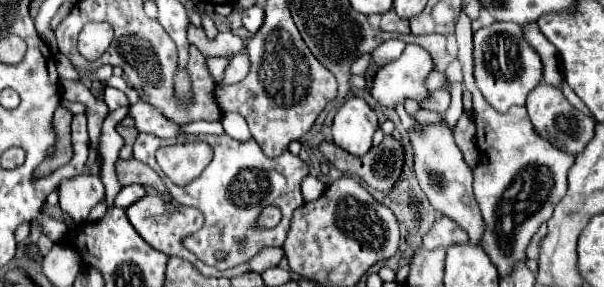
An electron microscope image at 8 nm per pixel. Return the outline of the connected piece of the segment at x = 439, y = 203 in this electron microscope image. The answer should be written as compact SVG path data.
M446 120L438 124L418 124L418 130L410 130L408 136L414 150L414 174L430 204L444 216L458 222L468 232L470 242L478 244L484 234L484 222L472 192L472 170L464 162Z

